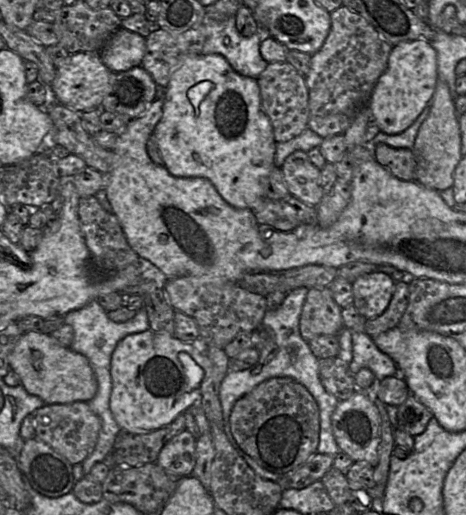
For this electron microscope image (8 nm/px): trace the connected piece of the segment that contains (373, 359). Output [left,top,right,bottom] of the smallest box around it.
[349,332,397,381]

